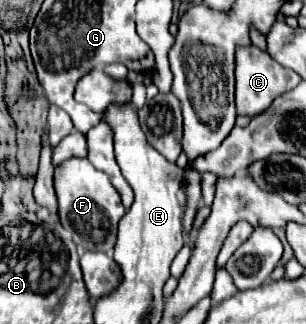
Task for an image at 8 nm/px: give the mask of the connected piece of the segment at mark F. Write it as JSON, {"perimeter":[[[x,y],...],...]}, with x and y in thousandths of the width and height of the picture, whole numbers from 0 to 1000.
{"perimeter":[[[225,491],[180,522],[180,590],[193,614],[199,694],[232,719],[252,775],[265,787],[284,775],[363,781],[382,738],[382,694],[408,664],[408,639],[389,596],[356,565],[356,546],[317,528],[291,491]]]}

